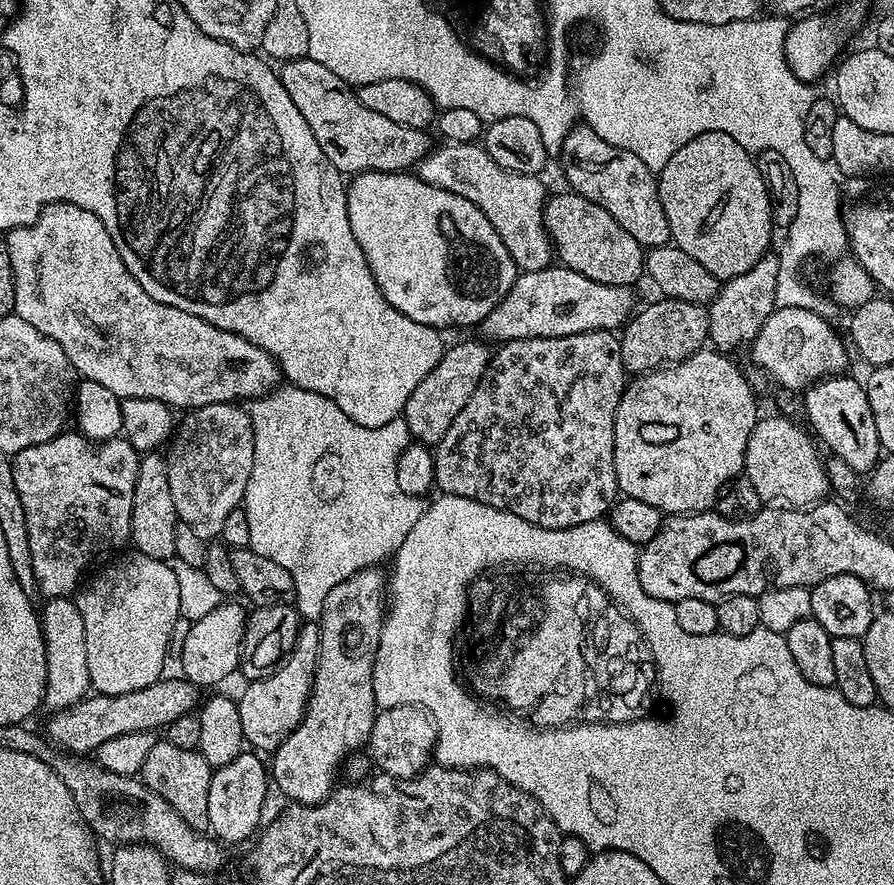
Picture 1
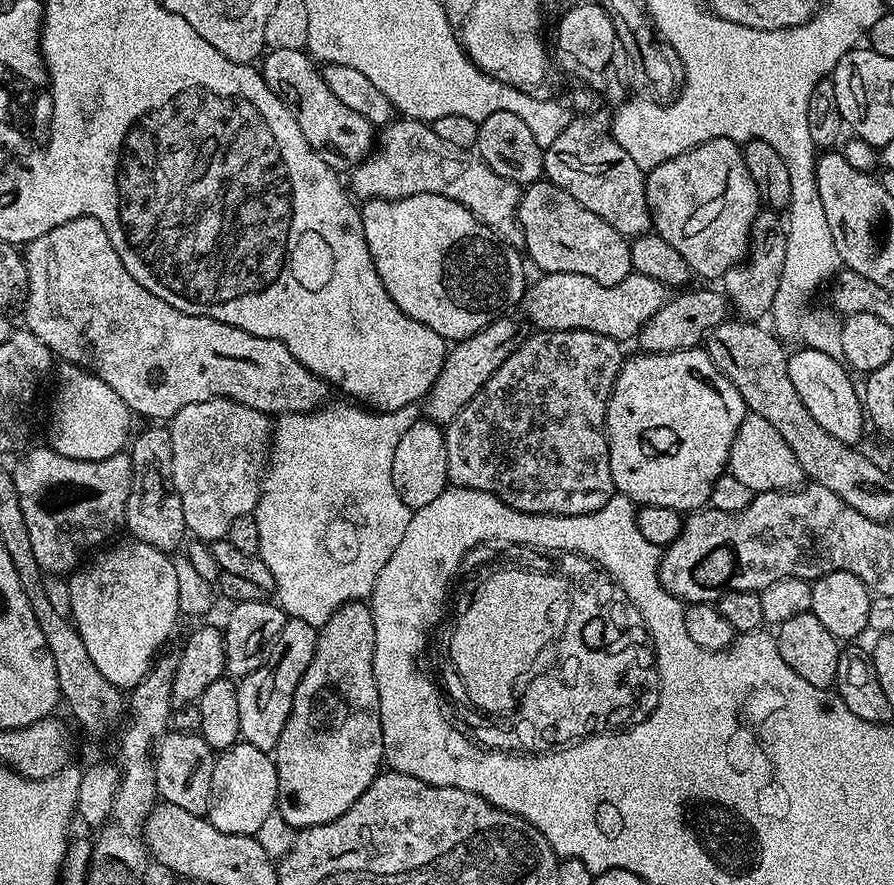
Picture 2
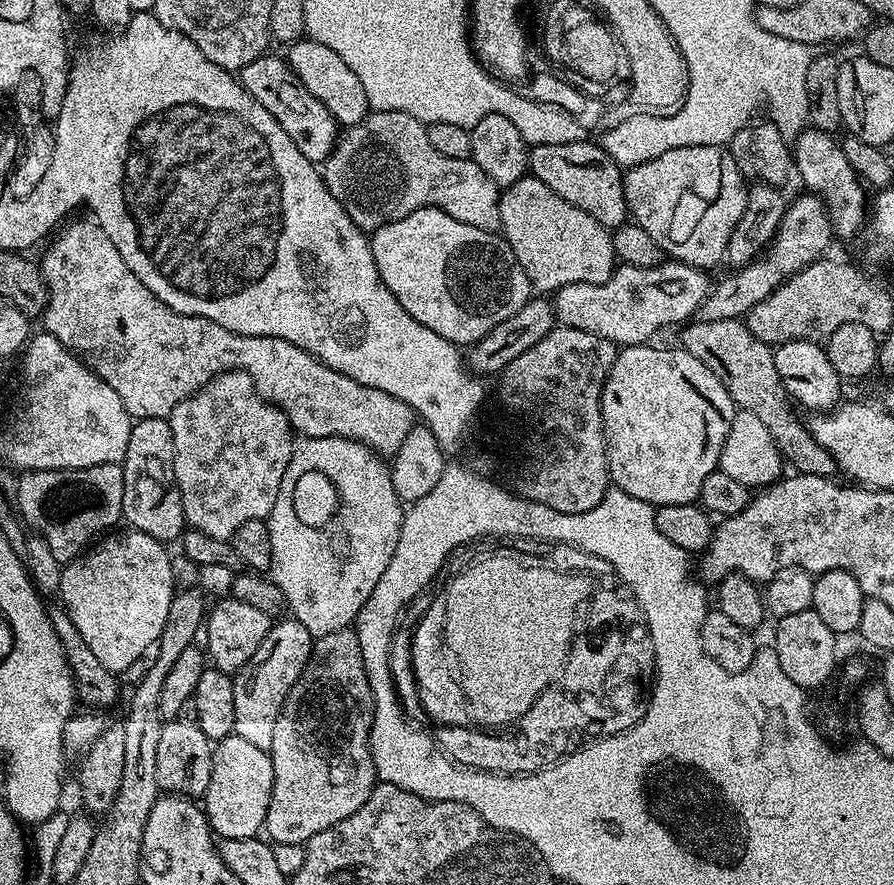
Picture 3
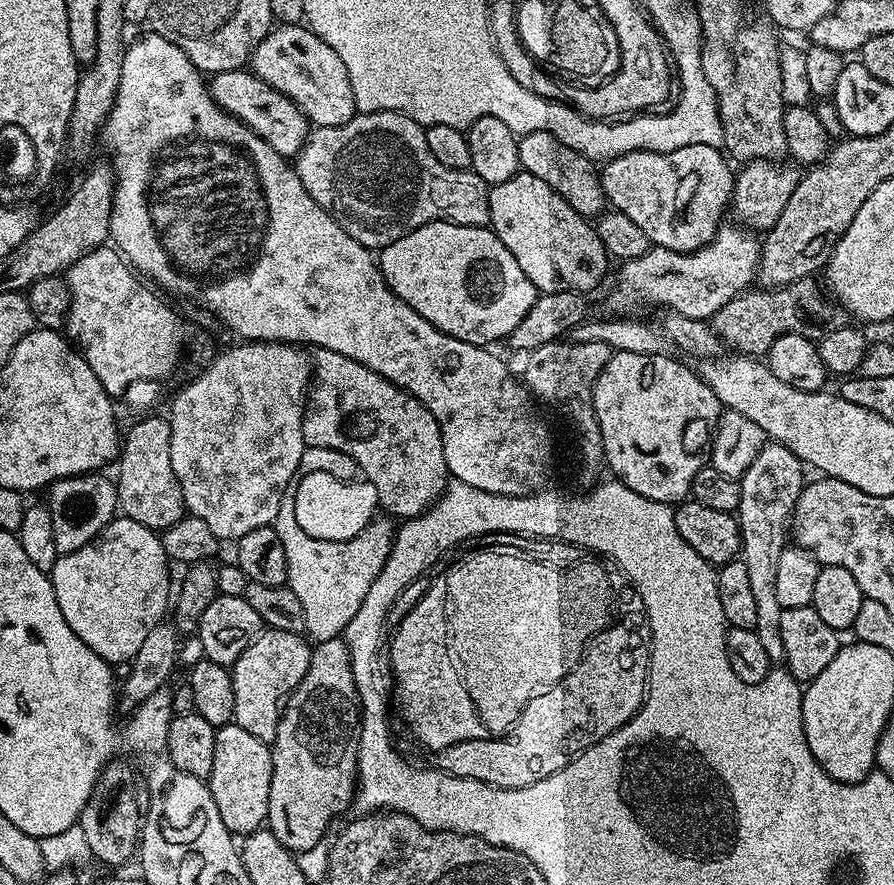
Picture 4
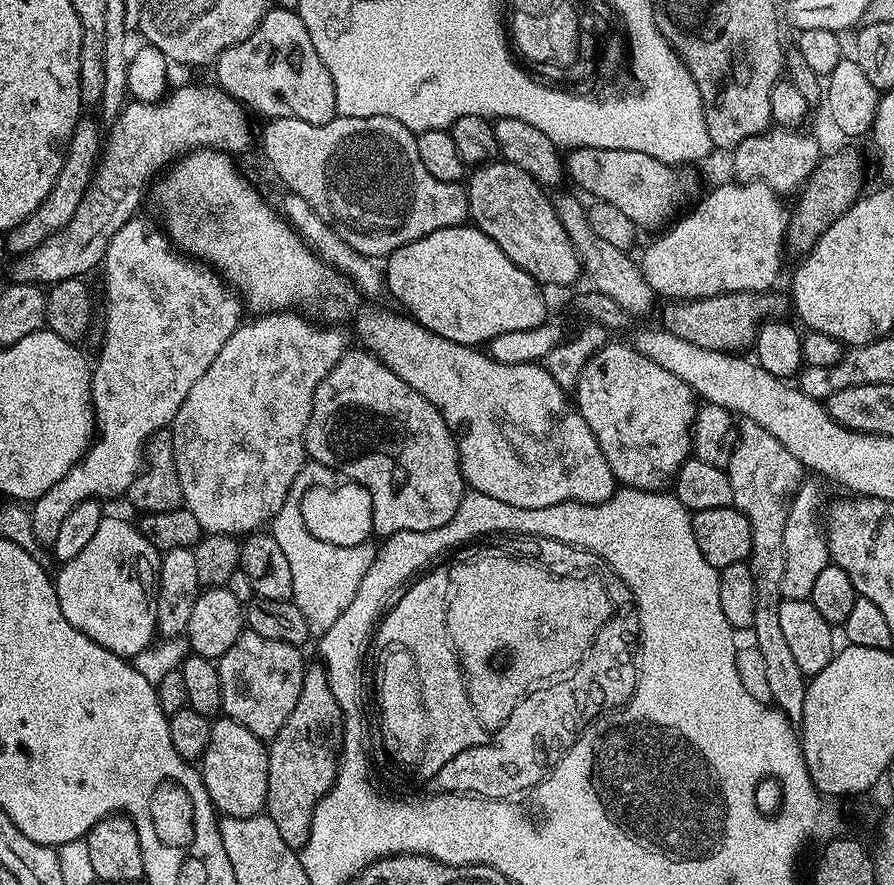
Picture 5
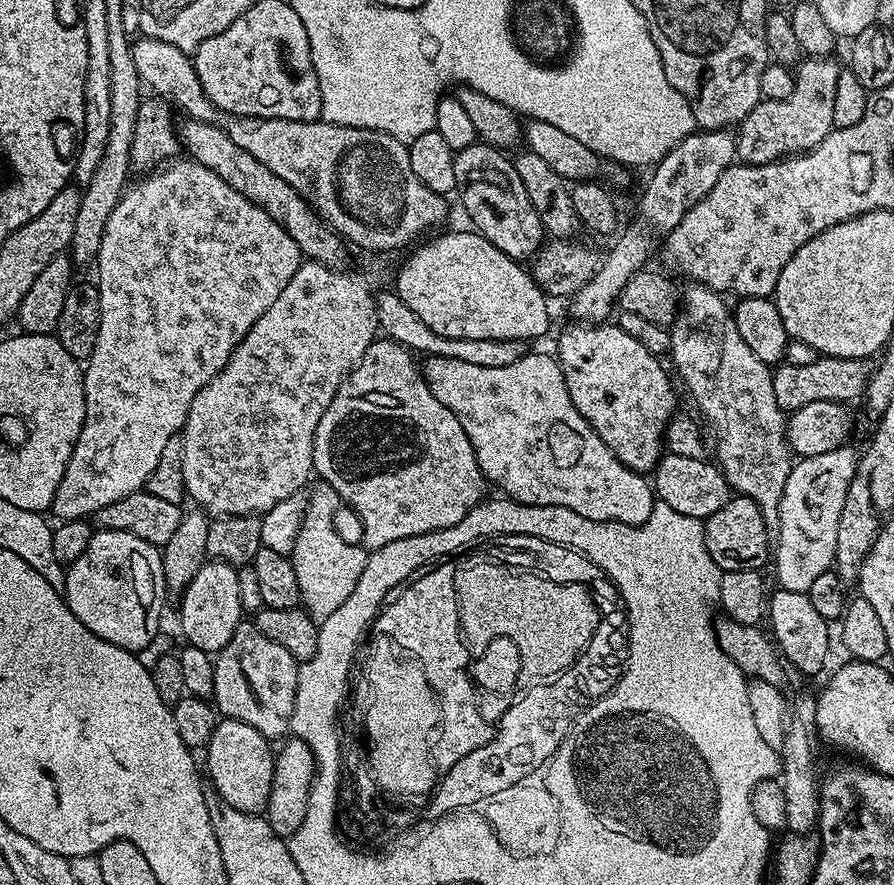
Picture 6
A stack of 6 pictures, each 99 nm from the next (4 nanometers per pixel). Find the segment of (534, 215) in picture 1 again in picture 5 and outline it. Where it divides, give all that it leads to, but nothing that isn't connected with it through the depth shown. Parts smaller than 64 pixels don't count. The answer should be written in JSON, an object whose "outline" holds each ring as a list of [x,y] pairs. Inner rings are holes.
{"outline":[[[278,116],[267,121],[264,133],[258,140],[264,143],[264,156],[272,163],[274,171],[287,191],[298,194],[310,202],[310,206],[354,250],[363,256],[387,258],[391,252],[434,234],[434,230],[455,228],[469,219],[468,194],[463,183],[438,182],[430,170],[426,170],[418,154],[417,133],[411,132],[394,118],[350,118],[335,116],[325,124],[302,122],[298,118]]]}

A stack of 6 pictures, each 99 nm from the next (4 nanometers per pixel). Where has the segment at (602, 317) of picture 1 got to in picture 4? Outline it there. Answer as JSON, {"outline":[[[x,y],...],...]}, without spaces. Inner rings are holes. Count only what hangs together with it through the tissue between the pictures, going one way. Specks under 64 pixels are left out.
{"outline":[[[725,223],[716,231],[713,240],[693,252],[675,252],[669,248],[652,246],[649,247],[646,254],[633,260],[623,261],[619,265],[620,281],[616,284],[616,296],[620,299],[621,306],[636,308],[639,304],[657,304],[658,307],[664,308],[663,310],[677,312],[686,318],[711,321],[715,312],[722,310],[722,306],[726,306],[726,302],[730,302],[735,296],[739,296],[741,292],[745,291],[758,276],[761,241],[755,240],[752,237],[755,235],[751,231],[745,230],[735,223],[732,224]]]}

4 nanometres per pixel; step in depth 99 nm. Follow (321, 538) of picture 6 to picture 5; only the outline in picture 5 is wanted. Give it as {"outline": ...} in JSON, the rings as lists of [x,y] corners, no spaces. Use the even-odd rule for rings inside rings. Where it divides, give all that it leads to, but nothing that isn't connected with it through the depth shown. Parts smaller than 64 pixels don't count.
{"outline":[[[306,462],[301,466],[300,480],[294,478],[290,490],[286,494],[286,502],[282,502],[282,510],[270,521],[270,533],[282,546],[286,559],[290,562],[290,571],[294,577],[294,594],[292,600],[302,610],[308,623],[308,635],[318,638],[338,622],[338,618],[354,602],[354,594],[358,594],[358,585],[362,582],[366,570],[370,570],[370,562],[374,562],[377,545],[367,542],[356,546],[334,546],[320,541],[307,529],[302,512],[296,512],[296,500],[303,500],[308,492],[308,484],[316,487],[316,480],[324,480],[327,476],[332,481],[338,473],[334,468],[327,468],[315,462]]]}

